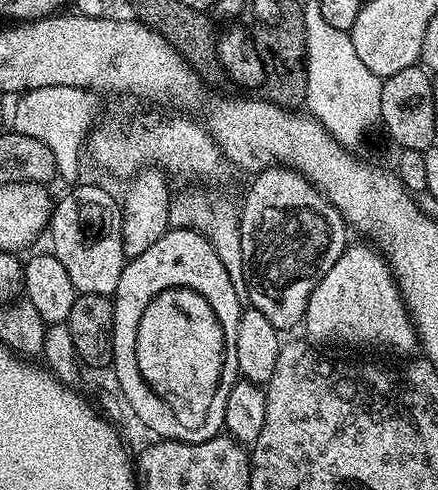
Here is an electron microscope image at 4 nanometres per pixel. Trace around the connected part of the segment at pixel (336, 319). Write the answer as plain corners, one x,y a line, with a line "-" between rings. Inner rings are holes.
348,246
341,257
337,257
333,269
321,277
317,289
313,289
305,316
305,328
312,335
310,338
336,339
339,343
368,343
371,347
388,347
391,351
411,351
414,347
416,350
415,327
411,324
411,316
407,314
403,296
399,293
399,286
395,284
395,277
386,259
370,246
362,246

